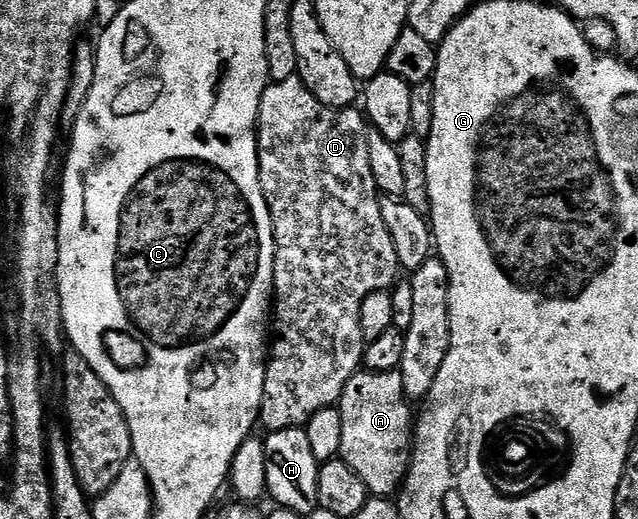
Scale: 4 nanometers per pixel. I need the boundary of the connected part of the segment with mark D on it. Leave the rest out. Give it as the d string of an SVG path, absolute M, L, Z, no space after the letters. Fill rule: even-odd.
M297 77L280 81L279 83L271 82L262 94L260 101L260 109L258 110L258 176L260 177L260 189L266 198L266 204L270 210L272 217L272 225L274 226L274 294L272 296L272 331L278 336L273 336L272 346L268 351L268 362L266 364L266 380L264 381L264 397L262 398L262 413L260 416L261 426L266 426L267 432L279 431L280 429L288 429L289 427L302 427L316 413L320 413L320 409L335 406L341 400L344 393L344 385L348 385L348 381L353 375L357 375L362 367L362 353L364 350L364 340L360 333L360 305L364 305L364 297L368 297L368 293L376 293L377 291L390 291L391 288L399 282L400 268L398 258L396 257L396 245L392 245L392 233L388 233L388 225L384 225L384 217L380 213L380 205L382 199L376 181L372 177L372 164L368 162L368 145L366 144L366 132L368 130L367 120L364 118L363 112L357 106L353 107L329 107L319 101L313 93L304 85L304 81Z

